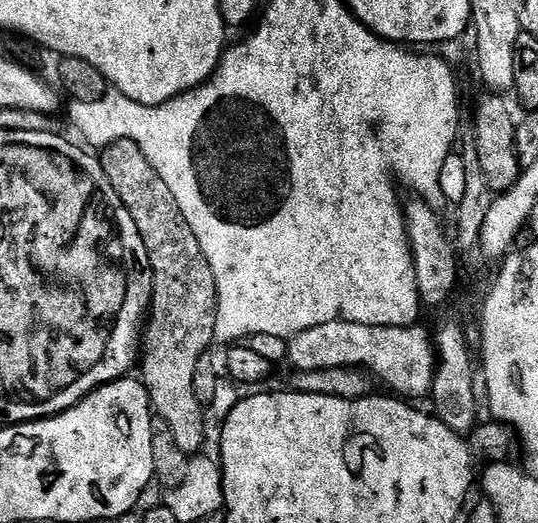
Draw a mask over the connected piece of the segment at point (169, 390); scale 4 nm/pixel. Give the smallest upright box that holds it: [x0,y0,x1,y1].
[100,141,218,455]

